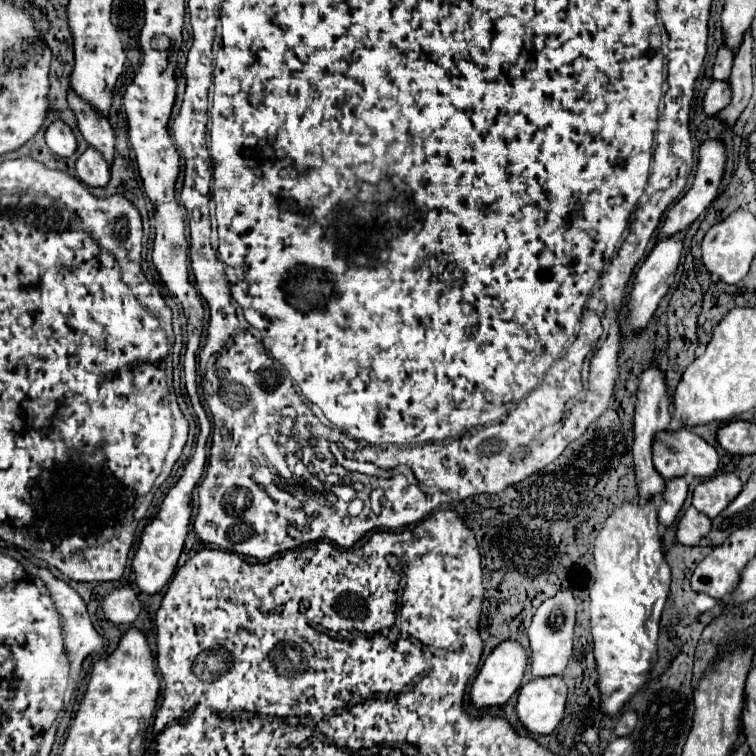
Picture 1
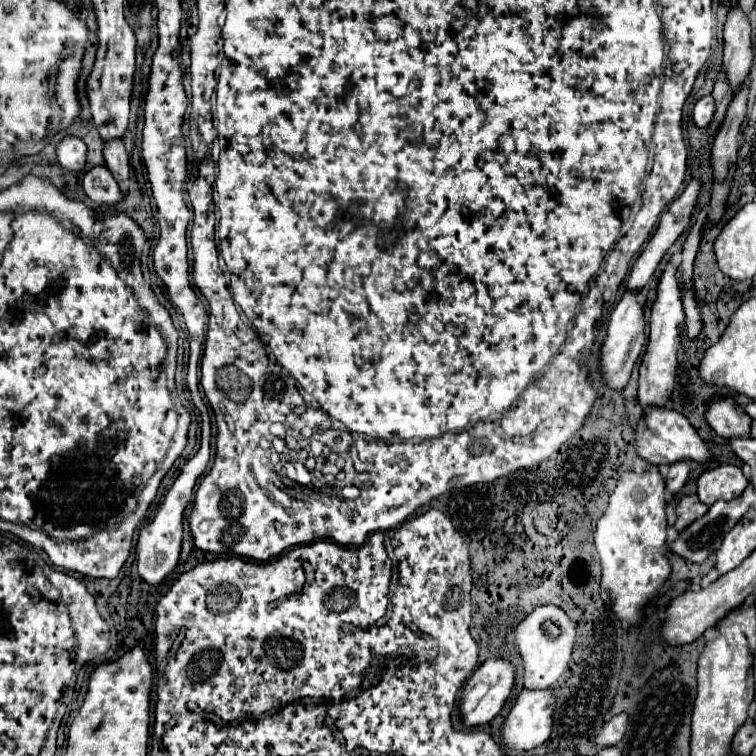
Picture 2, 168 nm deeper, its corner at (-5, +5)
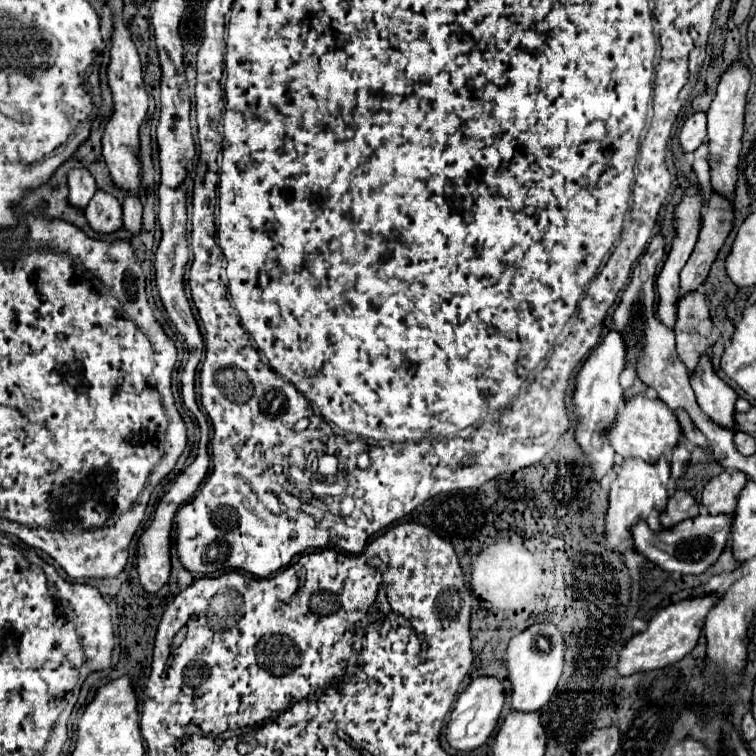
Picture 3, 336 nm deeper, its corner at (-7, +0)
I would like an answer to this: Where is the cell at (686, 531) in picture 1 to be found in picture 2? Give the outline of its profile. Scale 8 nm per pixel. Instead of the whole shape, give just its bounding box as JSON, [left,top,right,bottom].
[675,495,709,531]

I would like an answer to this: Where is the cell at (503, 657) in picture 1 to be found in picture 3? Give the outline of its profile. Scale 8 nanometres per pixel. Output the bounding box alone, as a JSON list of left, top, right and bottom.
[445,676,505,752]

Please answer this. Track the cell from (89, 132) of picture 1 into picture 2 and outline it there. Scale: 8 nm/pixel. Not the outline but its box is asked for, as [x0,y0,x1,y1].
[103,139,129,193]

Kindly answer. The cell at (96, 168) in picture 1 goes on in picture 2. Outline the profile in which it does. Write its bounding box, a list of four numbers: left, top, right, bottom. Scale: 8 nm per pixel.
[83,165,123,205]

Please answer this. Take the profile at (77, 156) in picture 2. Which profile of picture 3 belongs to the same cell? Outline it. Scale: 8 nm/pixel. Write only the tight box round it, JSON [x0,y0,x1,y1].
[69,168,97,210]

